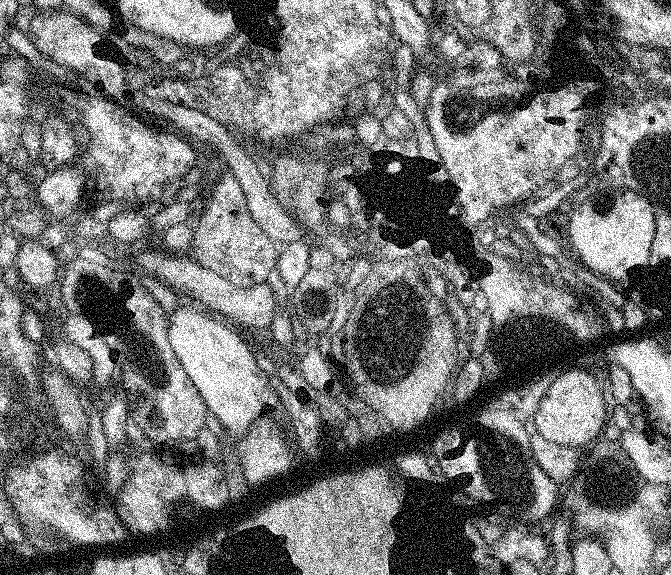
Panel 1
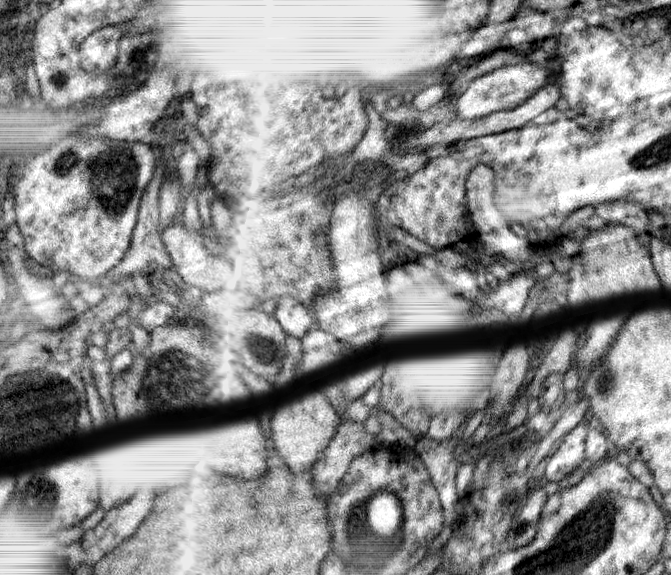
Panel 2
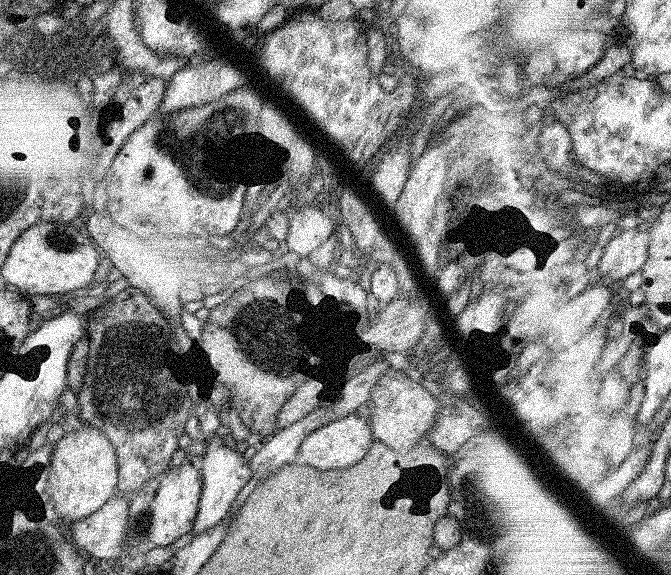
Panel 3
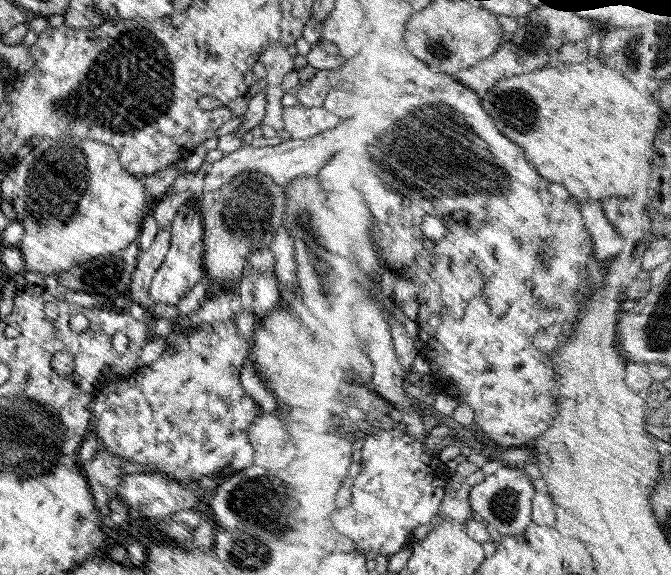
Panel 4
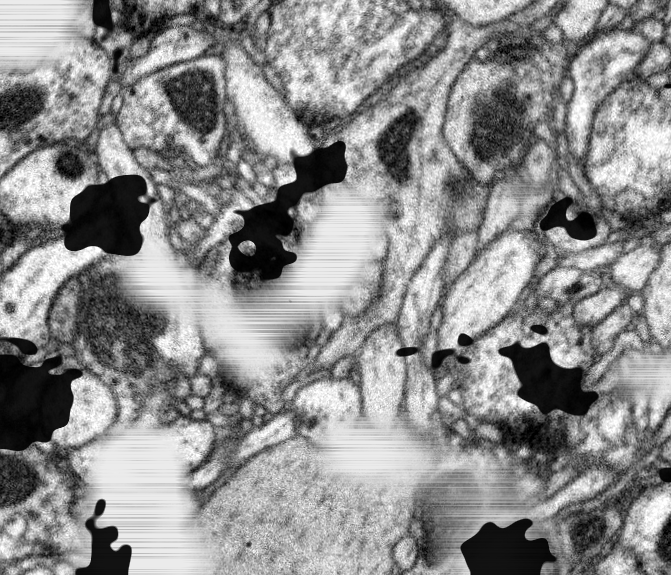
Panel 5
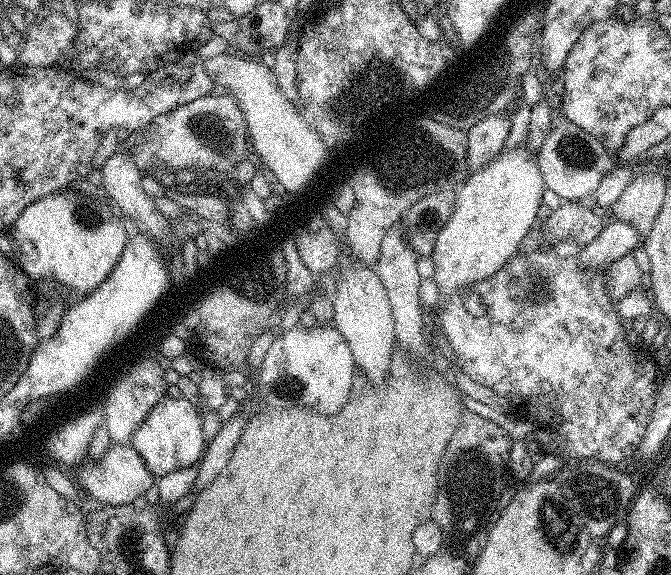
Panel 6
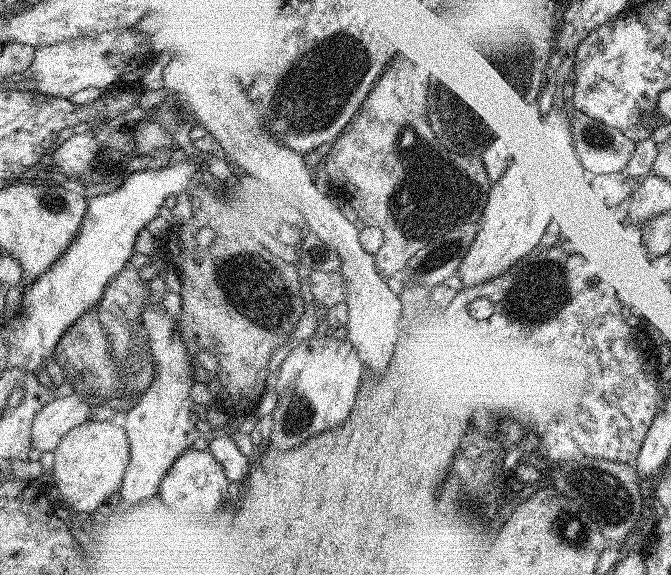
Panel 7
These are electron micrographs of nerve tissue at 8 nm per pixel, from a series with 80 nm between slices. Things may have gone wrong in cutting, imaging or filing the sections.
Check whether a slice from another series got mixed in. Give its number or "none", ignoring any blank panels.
4

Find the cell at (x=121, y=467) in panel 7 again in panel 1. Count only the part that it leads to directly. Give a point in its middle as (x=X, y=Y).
(x=573, y=412)

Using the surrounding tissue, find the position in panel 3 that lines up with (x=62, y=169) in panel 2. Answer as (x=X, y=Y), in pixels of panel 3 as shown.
(x=162, y=135)

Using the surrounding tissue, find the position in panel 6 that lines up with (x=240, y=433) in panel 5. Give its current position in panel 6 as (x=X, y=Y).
(x=220, y=411)

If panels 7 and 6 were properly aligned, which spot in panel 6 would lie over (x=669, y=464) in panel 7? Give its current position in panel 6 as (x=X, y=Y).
(x=657, y=472)

